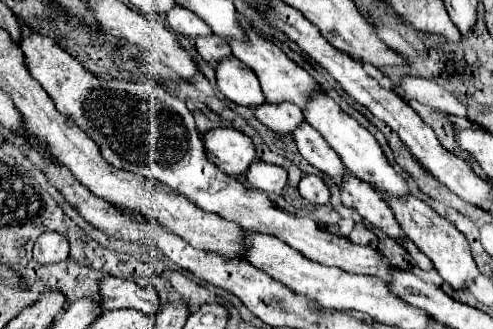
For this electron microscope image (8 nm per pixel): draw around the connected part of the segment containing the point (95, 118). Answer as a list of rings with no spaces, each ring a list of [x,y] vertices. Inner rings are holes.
[[[23,22],[23,26],[25,26],[25,38],[21,40],[21,50],[25,54],[25,68],[43,86],[43,90],[49,94],[55,108],[61,114],[73,118],[73,122],[85,134],[89,134],[89,138],[93,138],[93,142],[99,144],[101,154],[113,166],[135,172],[135,174],[141,174],[143,178],[149,178],[149,180],[159,180],[161,184],[167,184],[171,190],[175,190],[175,192],[183,194],[185,198],[189,198],[191,202],[195,202],[199,208],[203,208],[207,212],[221,214],[227,220],[239,222],[245,232],[271,234],[271,236],[283,240],[285,244],[289,244],[291,248],[299,250],[309,260],[315,260],[315,262],[325,264],[325,266],[337,266],[337,268],[341,268],[345,272],[353,272],[353,274],[357,274],[357,270],[367,270],[367,274],[377,276],[383,282],[389,282],[389,274],[395,270],[395,266],[385,256],[381,256],[377,250],[373,250],[369,246],[357,246],[357,244],[349,242],[349,238],[345,238],[345,236],[335,236],[335,234],[329,234],[327,230],[321,230],[317,226],[317,222],[313,222],[311,218],[295,216],[295,214],[291,214],[287,210],[277,208],[267,198],[265,192],[245,188],[237,178],[231,178],[231,176],[223,174],[215,164],[211,164],[207,160],[207,156],[205,156],[203,140],[201,140],[201,134],[199,134],[199,130],[195,126],[193,114],[189,112],[189,108],[185,106],[183,100],[167,94],[153,80],[149,80],[145,84],[141,84],[141,82],[123,82],[123,80],[101,80],[101,78],[93,76],[91,72],[87,72],[65,50],[61,50],[53,38],[37,34],[25,22]]]

